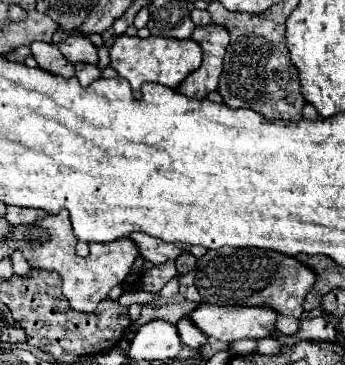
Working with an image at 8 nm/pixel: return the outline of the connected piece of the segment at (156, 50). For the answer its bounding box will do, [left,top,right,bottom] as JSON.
[111,35,203,97]

